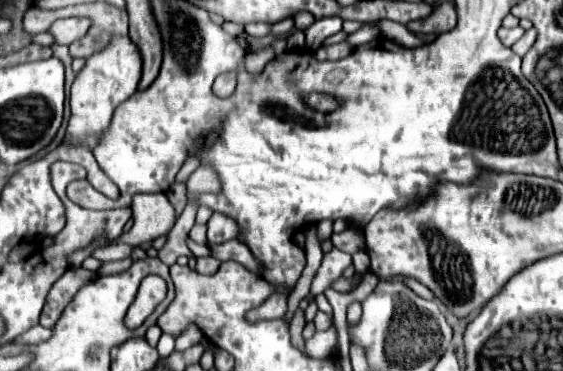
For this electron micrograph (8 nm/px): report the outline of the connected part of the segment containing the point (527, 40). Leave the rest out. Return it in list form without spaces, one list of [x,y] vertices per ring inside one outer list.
[[[532,27],[532,29],[528,29],[528,31],[522,35],[522,39],[520,39],[520,41],[516,41],[516,43],[512,45],[512,49],[514,49],[520,57],[524,57],[524,55],[526,55],[526,51],[534,45],[534,41],[536,41],[536,29]]]

